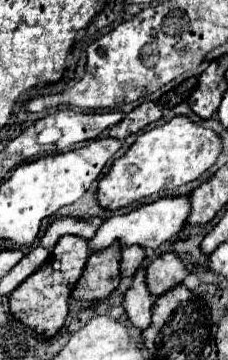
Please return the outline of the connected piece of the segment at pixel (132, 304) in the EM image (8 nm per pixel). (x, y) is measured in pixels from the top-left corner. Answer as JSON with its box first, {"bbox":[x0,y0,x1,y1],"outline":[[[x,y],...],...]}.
{"bbox":[123,267,155,331],"outline":[[[141,267],[135,277],[131,287],[127,289],[125,297],[123,297],[123,307],[125,313],[131,321],[133,327],[137,327],[139,331],[147,329],[147,325],[151,325],[151,307],[153,307],[155,299],[149,295],[149,289],[145,285],[145,269]]]}

